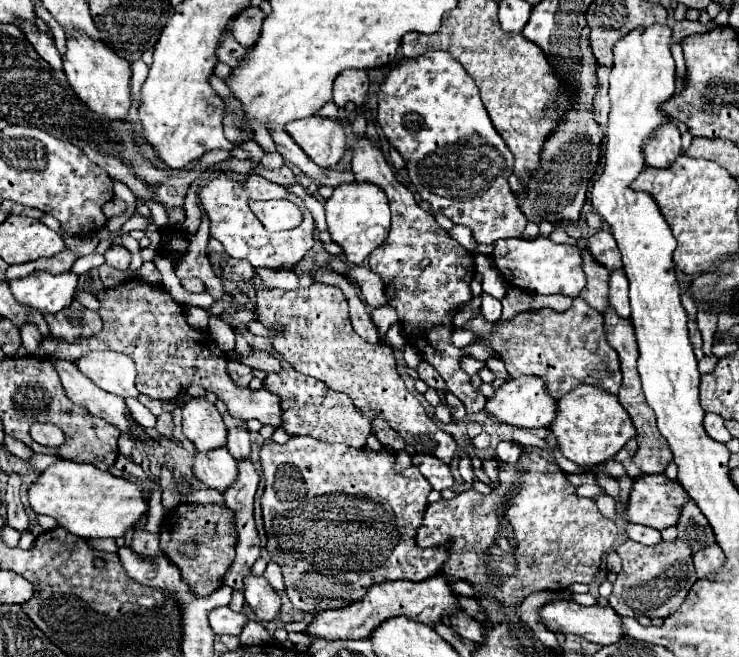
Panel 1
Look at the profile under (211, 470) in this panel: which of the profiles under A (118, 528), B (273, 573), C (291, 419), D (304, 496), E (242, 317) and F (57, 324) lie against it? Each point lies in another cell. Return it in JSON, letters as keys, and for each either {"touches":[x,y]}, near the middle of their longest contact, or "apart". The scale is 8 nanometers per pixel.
{"A":"apart","B":"apart","C":"apart","D":"apart","E":"apart","F":"apart"}

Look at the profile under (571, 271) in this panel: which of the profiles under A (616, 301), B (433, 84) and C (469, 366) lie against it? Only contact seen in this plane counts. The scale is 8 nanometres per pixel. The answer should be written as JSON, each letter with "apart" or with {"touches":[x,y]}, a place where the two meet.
{"A":"apart","B":{"touches":[506,238]},"C":"apart"}

